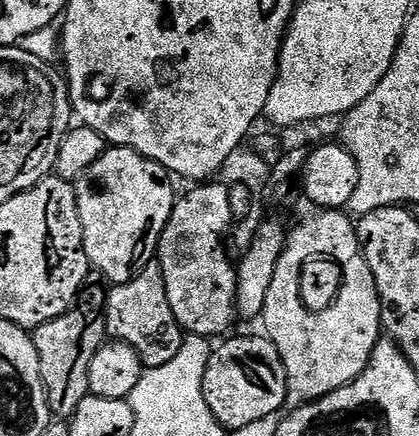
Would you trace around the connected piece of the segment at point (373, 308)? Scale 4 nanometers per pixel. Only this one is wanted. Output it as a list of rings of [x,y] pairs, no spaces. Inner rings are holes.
[[[321,211],[314,219],[301,223],[288,232],[281,260],[275,265],[275,275],[271,277],[271,289],[267,289],[265,298],[264,334],[279,349],[279,357],[283,361],[283,369],[287,373],[287,403],[290,408],[308,407],[318,399],[342,391],[344,387],[354,383],[369,364],[375,345],[383,337],[381,326],[381,302],[375,285],[375,277],[367,265],[365,256],[361,254],[361,242],[357,240],[357,228],[354,220],[341,211]],[[309,260],[333,260],[341,267],[344,283],[337,299],[329,308],[313,314],[306,309],[301,299],[300,279],[302,264]]]

